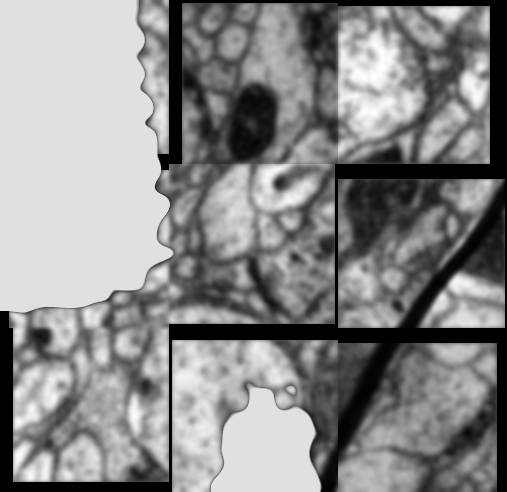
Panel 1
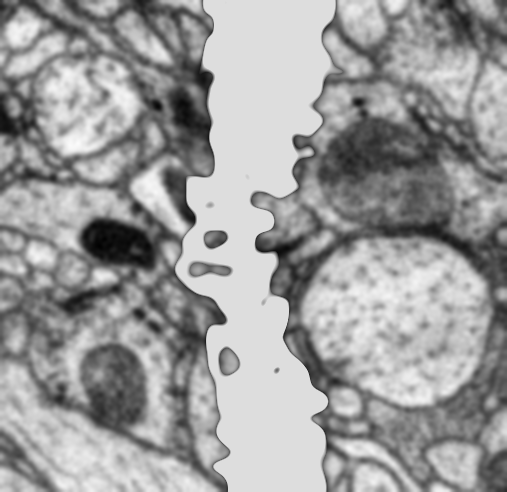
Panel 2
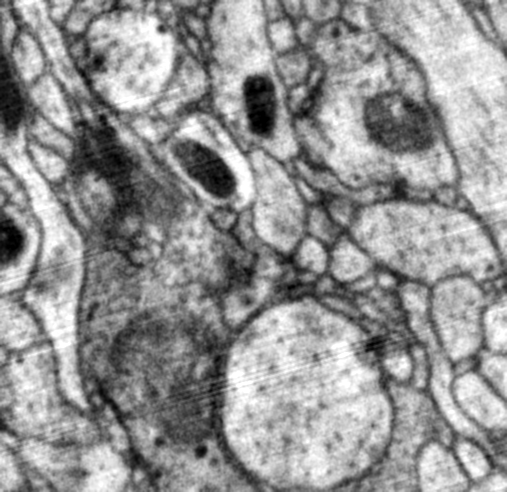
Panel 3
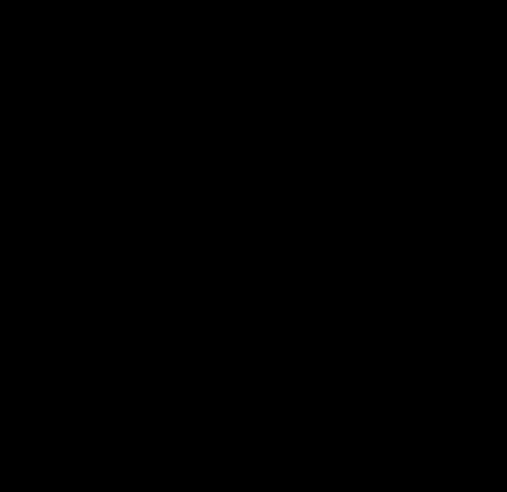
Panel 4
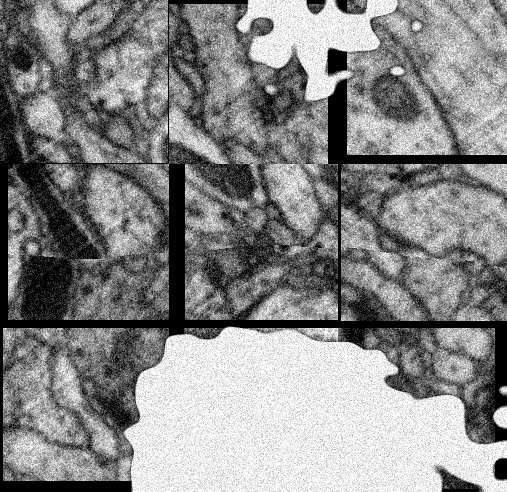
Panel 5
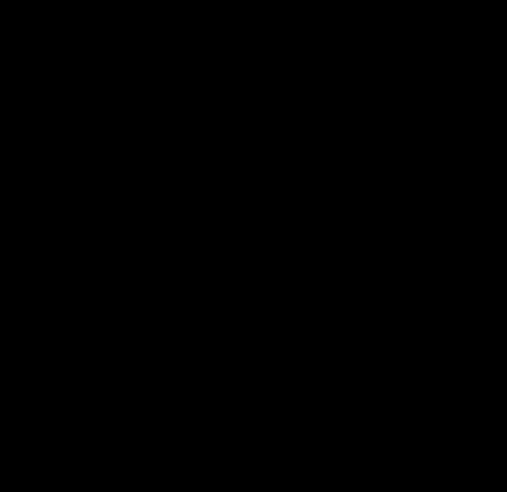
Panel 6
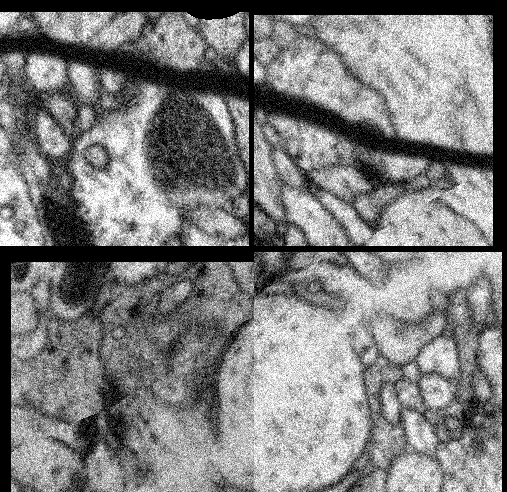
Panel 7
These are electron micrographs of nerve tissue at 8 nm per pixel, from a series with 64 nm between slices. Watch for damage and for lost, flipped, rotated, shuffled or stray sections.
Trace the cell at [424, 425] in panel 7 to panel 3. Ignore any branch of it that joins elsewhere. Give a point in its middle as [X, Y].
[474, 461]

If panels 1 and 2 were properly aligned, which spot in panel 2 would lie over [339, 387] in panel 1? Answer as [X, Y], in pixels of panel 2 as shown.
[375, 189]

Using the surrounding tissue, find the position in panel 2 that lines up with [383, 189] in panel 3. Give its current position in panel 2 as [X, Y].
[181, 369]

